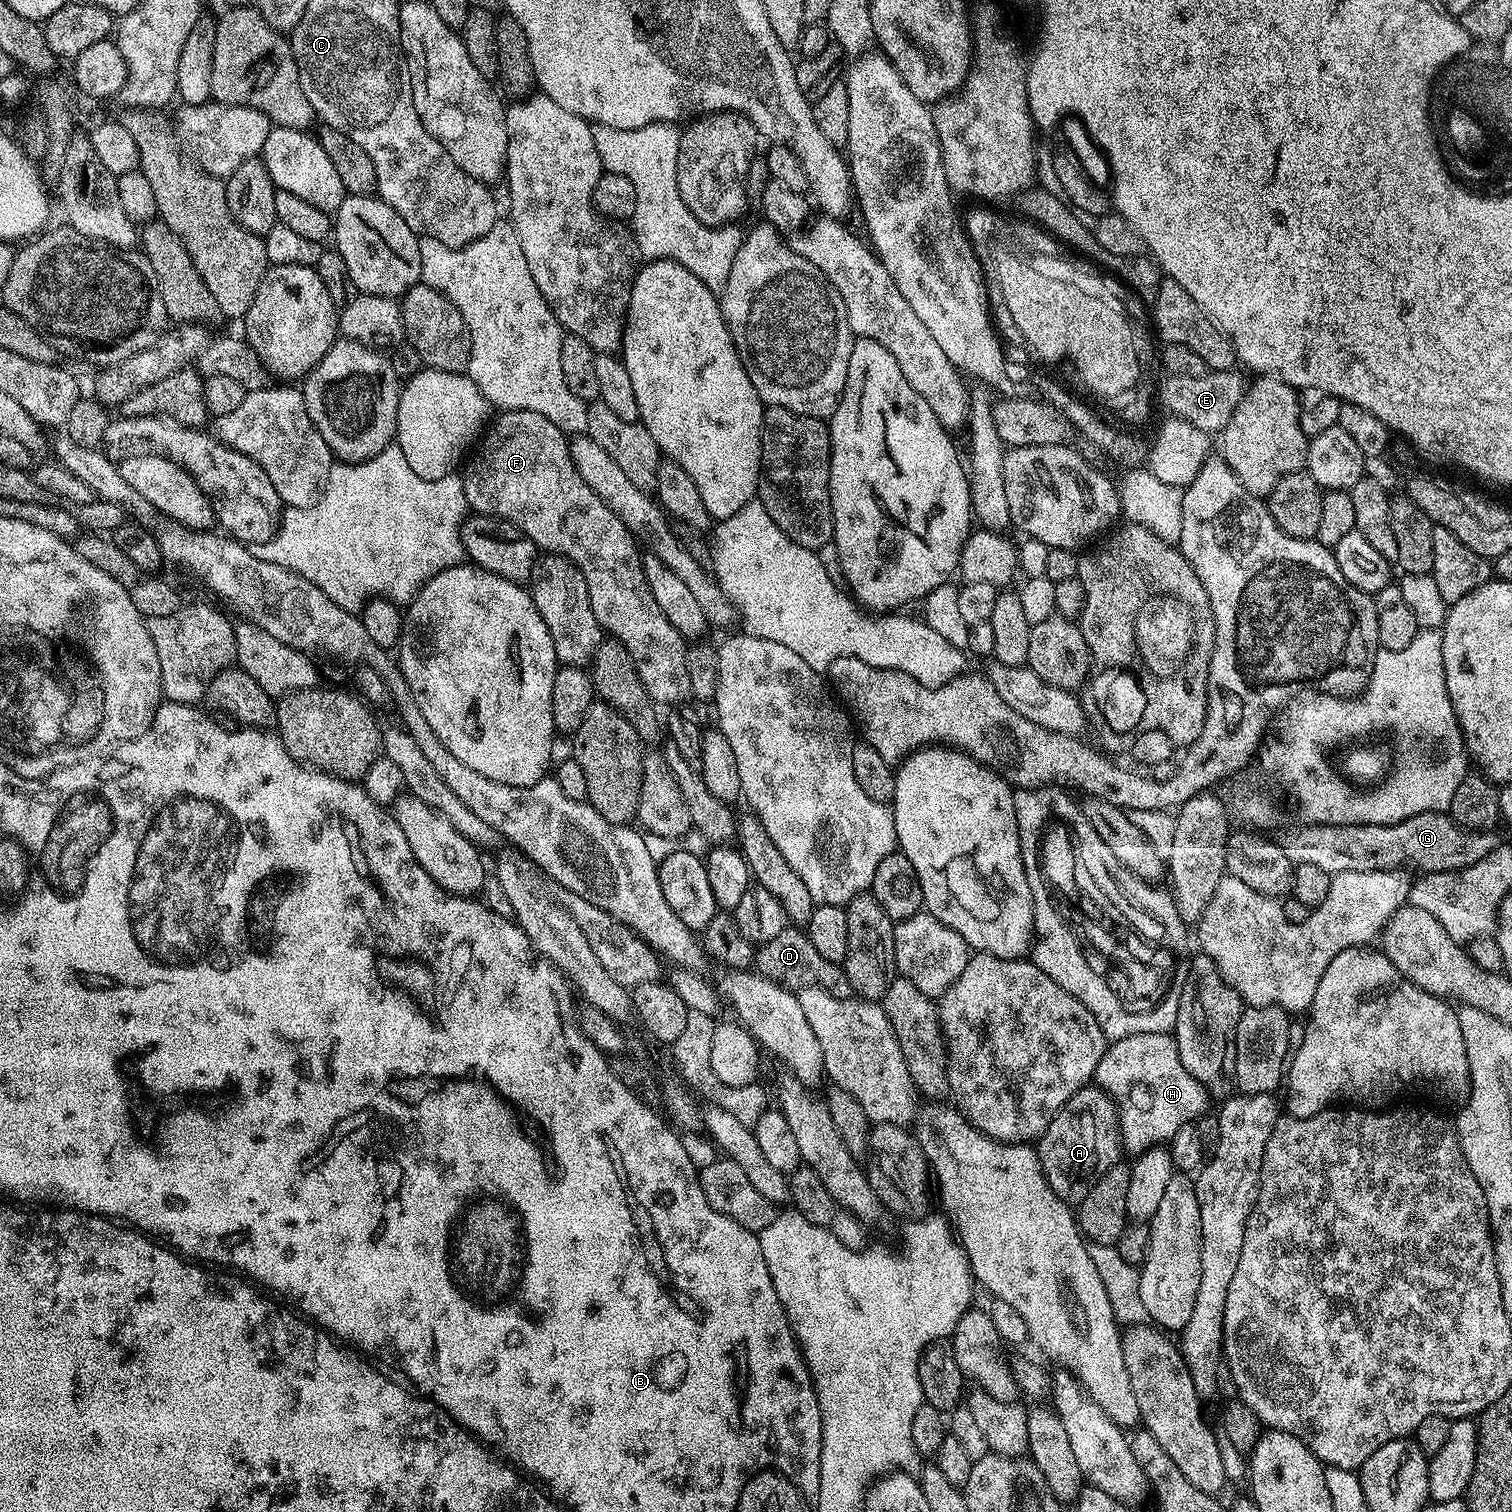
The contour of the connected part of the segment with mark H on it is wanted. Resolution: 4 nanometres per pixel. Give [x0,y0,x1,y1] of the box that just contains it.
[1094,1033,1210,1154]

